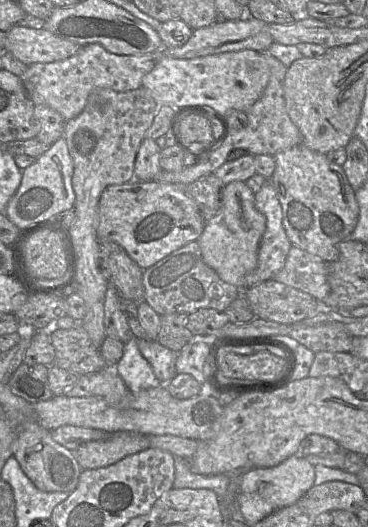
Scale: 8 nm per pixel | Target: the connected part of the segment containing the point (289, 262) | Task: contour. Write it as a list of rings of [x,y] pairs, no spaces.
[[[292,245],[282,270],[272,278],[322,302],[330,292],[328,263]]]

